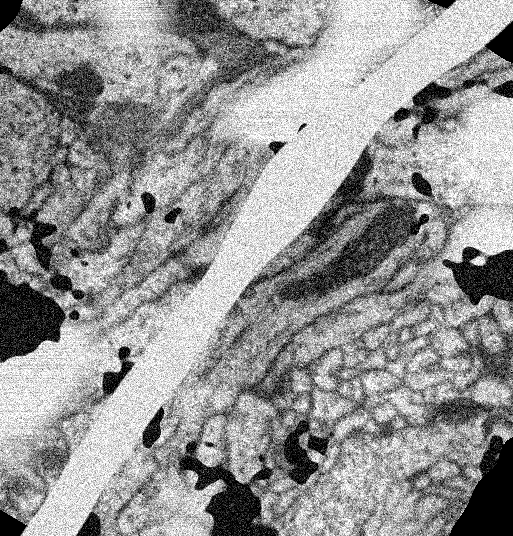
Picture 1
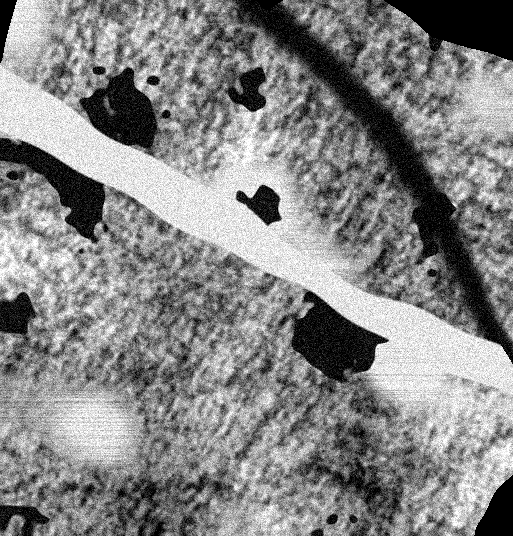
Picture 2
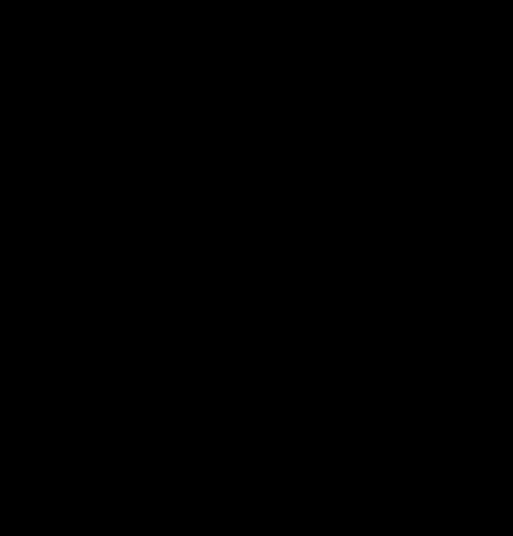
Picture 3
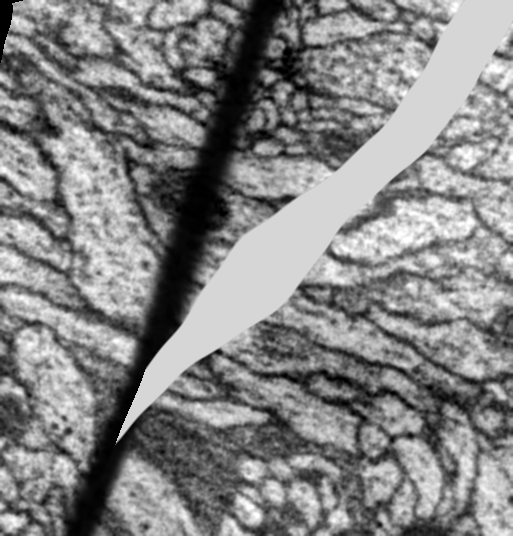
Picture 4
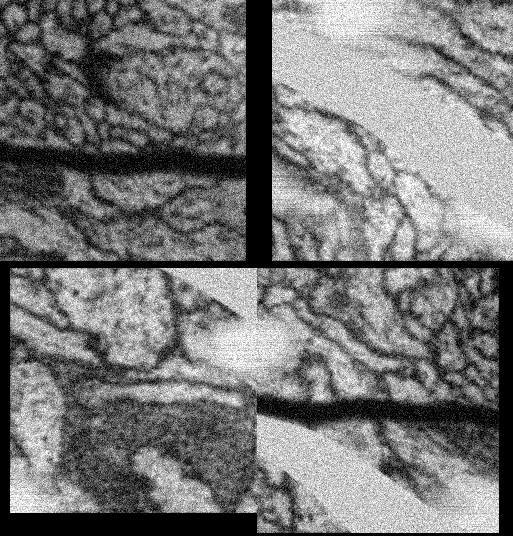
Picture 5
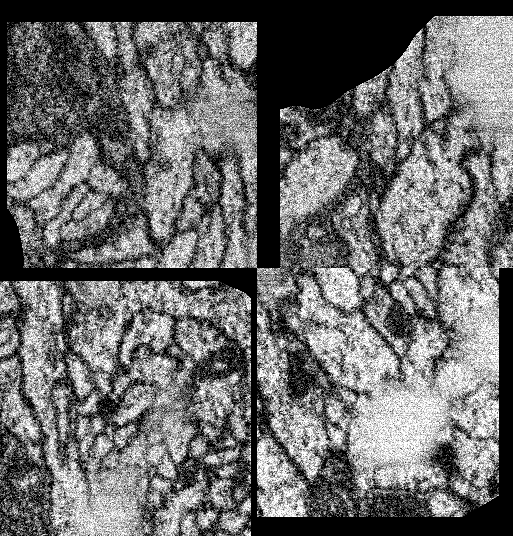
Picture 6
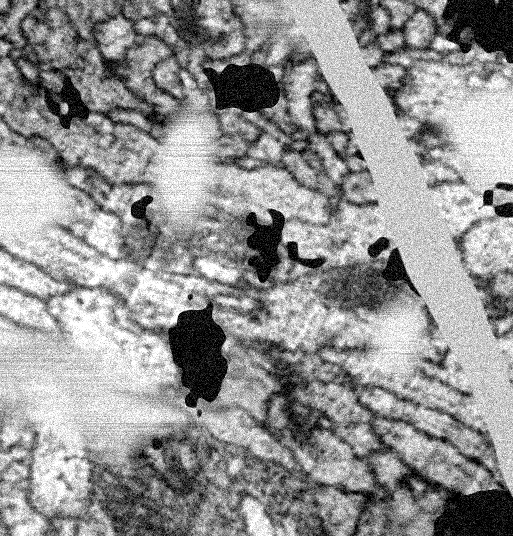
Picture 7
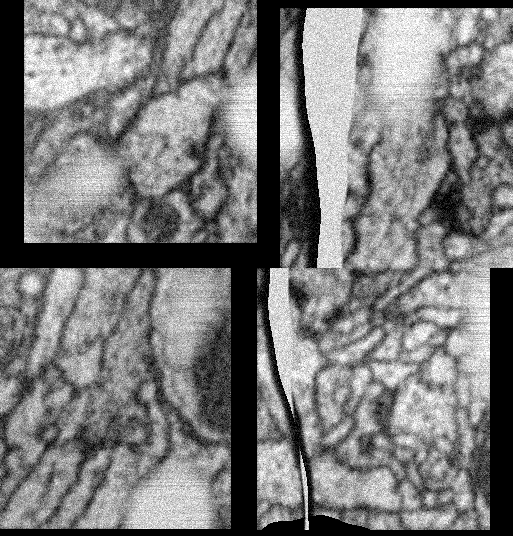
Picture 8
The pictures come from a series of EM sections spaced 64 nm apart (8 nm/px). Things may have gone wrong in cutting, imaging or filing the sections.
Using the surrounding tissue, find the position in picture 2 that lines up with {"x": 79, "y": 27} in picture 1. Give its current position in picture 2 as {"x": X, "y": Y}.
{"x": 498, "y": 434}

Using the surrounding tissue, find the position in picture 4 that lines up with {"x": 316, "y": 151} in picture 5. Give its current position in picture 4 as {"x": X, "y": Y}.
{"x": 308, "y": 426}

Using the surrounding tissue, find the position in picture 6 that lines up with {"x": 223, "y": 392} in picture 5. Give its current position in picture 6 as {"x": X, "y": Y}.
{"x": 122, "y": 63}

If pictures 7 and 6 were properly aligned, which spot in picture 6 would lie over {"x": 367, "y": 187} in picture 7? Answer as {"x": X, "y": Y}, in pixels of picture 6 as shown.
{"x": 385, "y": 317}

